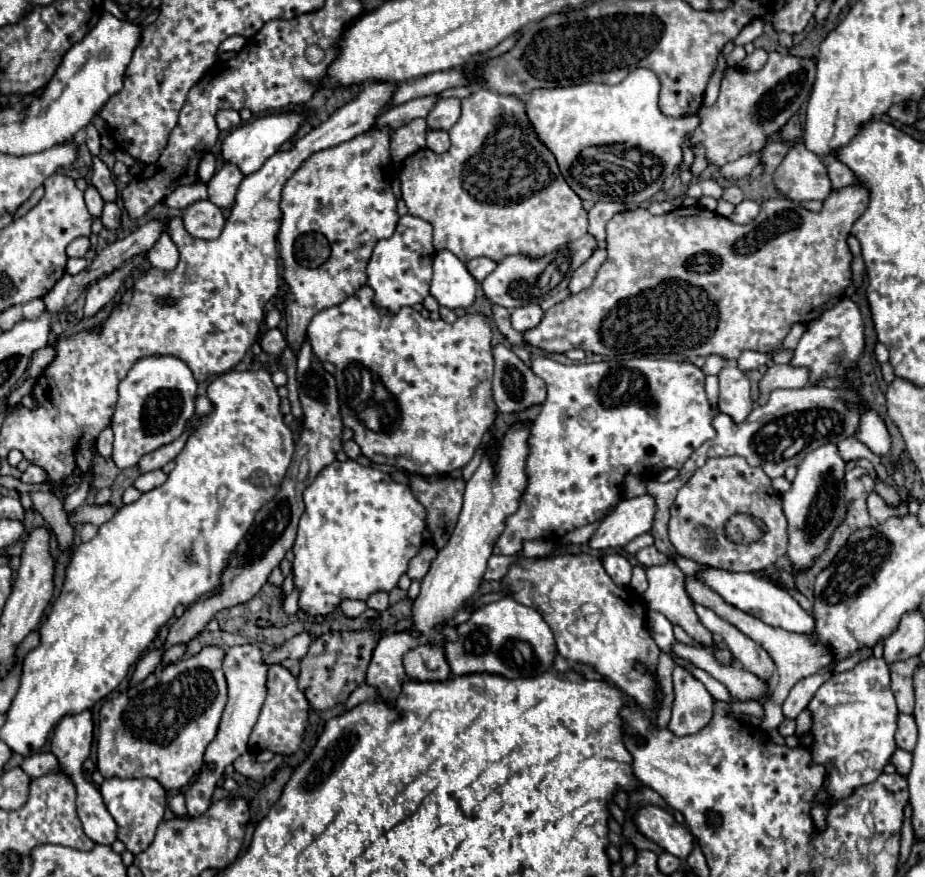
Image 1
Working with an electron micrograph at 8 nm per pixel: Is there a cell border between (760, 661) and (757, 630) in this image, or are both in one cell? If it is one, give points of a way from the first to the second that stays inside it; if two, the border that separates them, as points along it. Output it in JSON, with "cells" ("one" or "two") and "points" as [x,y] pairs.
{"cells":"two","points":[[720,617],[734,624],[738,630],[744,631],[744,634],[750,636],[752,640],[758,642],[768,652],[770,658],[774,661],[776,676]]}

